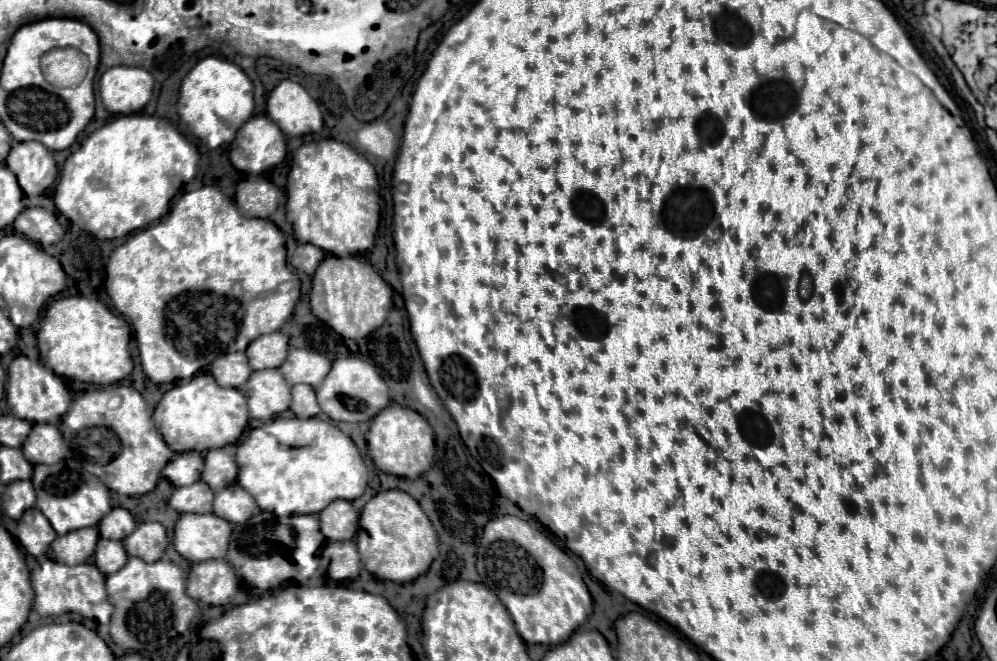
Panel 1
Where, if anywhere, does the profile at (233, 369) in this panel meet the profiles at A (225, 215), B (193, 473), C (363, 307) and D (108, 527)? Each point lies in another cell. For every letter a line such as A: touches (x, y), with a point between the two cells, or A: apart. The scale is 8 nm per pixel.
A: touches (215, 359)
B: apart
C: apart
D: apart

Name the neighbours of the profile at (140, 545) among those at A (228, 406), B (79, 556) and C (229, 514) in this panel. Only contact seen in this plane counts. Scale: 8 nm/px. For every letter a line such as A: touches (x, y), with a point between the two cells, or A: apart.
A: apart
B: apart
C: apart

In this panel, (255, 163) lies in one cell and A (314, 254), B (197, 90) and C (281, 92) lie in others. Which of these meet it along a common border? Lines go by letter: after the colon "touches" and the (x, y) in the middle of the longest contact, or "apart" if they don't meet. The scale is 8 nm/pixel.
A: apart
B: touches (240, 127)
C: touches (277, 124)

